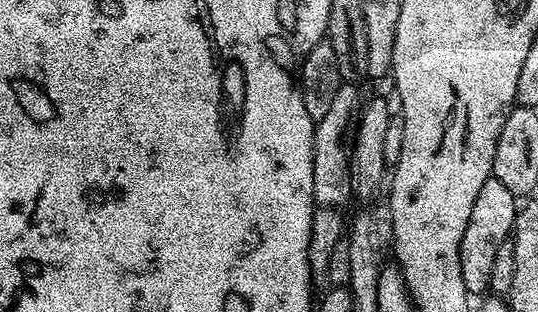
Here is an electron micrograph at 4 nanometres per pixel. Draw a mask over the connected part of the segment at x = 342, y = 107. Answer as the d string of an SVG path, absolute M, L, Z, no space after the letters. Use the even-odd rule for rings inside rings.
M342 82L339 92L335 92L335 100L323 116L323 120L315 123L313 128L313 200L317 206L345 208L349 198L354 197L353 175L349 173L350 147L347 139L355 122L358 87L352 82ZM353 109L354 114L353 114ZM349 125L350 130L349 130ZM345 137L346 142L345 142Z

